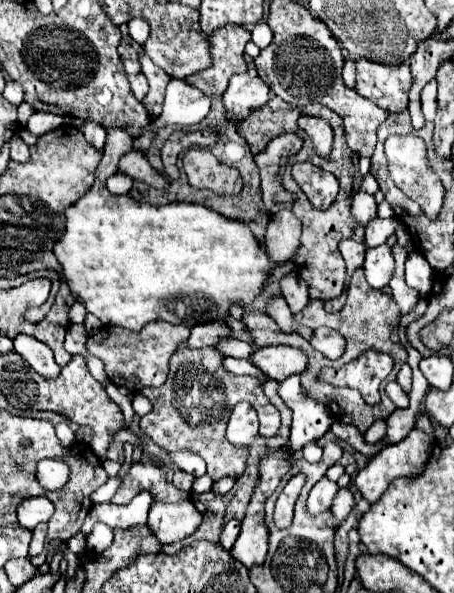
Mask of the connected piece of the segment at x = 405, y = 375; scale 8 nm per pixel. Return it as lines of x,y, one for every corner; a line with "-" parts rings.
405,364
405,366
399,370
397,382
401,384
401,388
403,388
407,394
411,392
411,366
409,366
409,364

